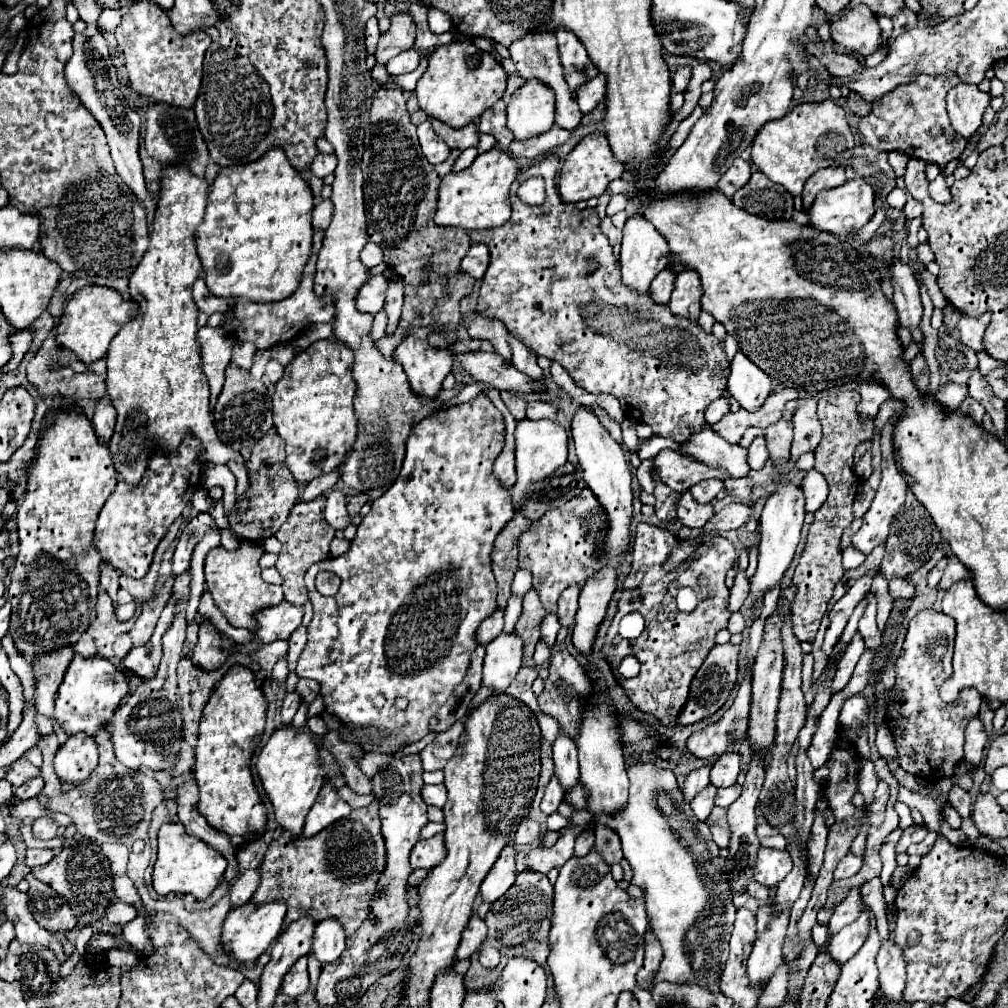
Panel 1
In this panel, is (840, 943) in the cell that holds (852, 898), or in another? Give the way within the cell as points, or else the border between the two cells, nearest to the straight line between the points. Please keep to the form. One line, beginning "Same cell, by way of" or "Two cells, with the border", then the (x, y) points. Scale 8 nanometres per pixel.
Two cells, with the border (831, 934), (836, 934), (838, 933), (838, 931), (841, 931), (846, 925), (850, 925), (850, 923), (853, 923), (858, 917), (860, 917), (861, 913)

